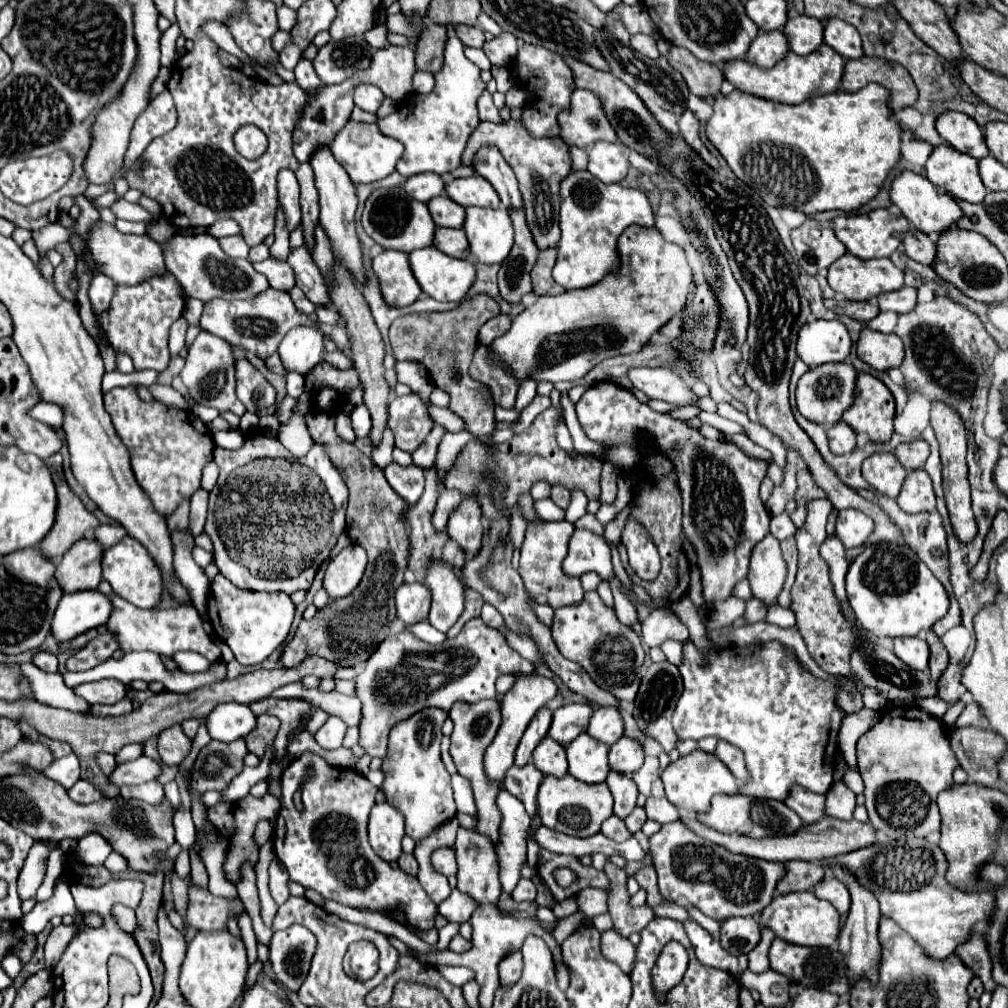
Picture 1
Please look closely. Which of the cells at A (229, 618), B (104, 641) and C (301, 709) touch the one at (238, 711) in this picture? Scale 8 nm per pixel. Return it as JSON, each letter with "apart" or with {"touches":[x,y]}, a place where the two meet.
{"A":"apart","B":"apart","C":{"touches":[251,711]}}

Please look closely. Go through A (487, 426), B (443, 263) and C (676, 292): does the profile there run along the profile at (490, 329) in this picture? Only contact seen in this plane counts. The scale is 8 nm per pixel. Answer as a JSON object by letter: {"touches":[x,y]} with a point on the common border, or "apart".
{"A":{"touches":[483,324]},"B":"apart","C":{"touches":[504,333]}}

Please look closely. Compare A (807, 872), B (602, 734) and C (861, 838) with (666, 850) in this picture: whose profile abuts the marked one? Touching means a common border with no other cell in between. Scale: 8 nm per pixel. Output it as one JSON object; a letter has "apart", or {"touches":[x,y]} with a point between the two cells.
{"A":{"touches":[780,878]},"B":"apart","C":{"touches":[726,847]}}

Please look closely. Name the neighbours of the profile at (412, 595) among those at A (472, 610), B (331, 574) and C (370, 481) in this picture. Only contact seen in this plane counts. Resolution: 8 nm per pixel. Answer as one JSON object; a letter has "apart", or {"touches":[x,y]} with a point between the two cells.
{"A":"apart","B":"apart","C":{"touches":[393,599]}}

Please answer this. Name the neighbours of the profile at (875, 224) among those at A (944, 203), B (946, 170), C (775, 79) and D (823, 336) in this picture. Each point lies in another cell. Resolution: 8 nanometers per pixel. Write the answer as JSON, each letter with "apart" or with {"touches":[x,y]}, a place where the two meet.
{"A":{"touches":[907,219]},"B":"apart","C":"apart","D":"apart"}

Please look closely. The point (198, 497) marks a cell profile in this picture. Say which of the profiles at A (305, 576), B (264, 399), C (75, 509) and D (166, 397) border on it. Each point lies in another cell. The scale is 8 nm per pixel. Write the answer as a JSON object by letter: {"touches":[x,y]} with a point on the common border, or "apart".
{"A":{"touches":[207,512]},"B":"apart","C":"apart","D":"apart"}

